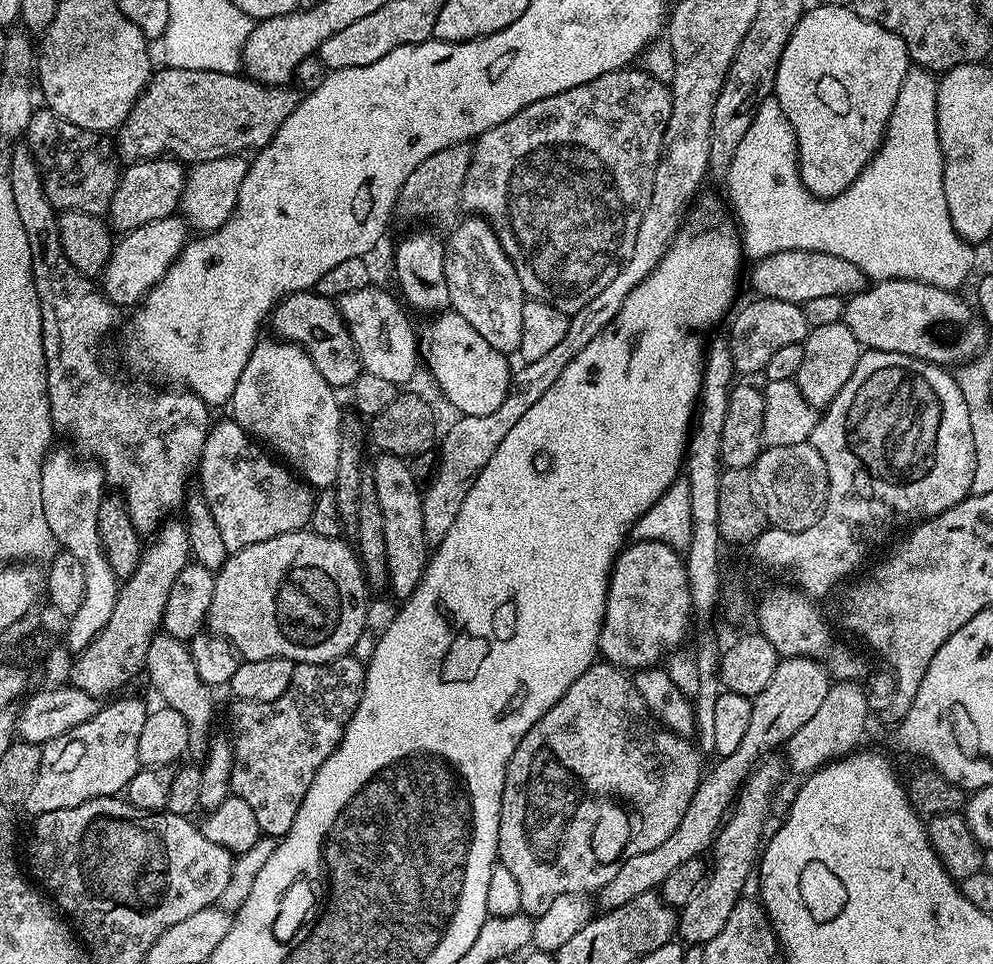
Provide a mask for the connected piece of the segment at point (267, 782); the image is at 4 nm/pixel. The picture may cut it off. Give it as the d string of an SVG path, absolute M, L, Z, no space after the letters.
M356 654L339 656L330 662L322 662L321 664L296 664L294 678L290 678L290 686L286 686L286 691L279 698L274 698L274 702L246 702L245 700L236 700L233 703L232 732L230 731L232 753L234 754L231 795L242 798L242 802L246 802L246 806L250 806L250 810L254 810L254 818L258 818L258 826L265 837L279 838L285 836L290 830L290 826L302 806L302 798L306 798L306 790L310 790L310 782L314 782L314 774L318 774L322 762L326 762L326 758L330 758L330 754L339 746L341 738L344 737L346 726L350 722L350 718L354 714L354 710L364 693L365 671L365 661L363 659L359 660Z

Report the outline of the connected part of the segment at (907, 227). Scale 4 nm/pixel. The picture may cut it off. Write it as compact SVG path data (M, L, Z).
M919 66L909 67L902 90L898 94L898 102L894 102L892 116L888 119L888 129L884 132L884 139L880 142L880 149L872 155L872 161L850 182L850 186L842 194L837 196L823 197L815 196L806 186L800 177L800 158L796 155L796 135L782 110L780 103L769 98L762 101L756 107L754 122L750 122L750 130L738 142L738 150L734 150L734 158L730 162L726 179L728 179L728 200L731 211L734 213L735 223L738 225L738 235L743 251L752 255L753 261L766 258L770 254L778 254L782 250L810 250L811 252L821 252L822 254L834 254L834 258L846 258L854 262L865 274L869 281L877 280L921 280L927 284L933 284L939 288L959 289L959 284L964 284L968 280L968 275L972 272L972 267L976 264L976 256L972 253L973 245L969 241L961 239L952 225L952 219L946 206L946 190L944 189L944 151L938 138L938 122L936 121L936 85L937 79L928 69Z

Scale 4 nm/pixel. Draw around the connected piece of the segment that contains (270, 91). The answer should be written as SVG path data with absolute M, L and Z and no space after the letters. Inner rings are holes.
M161 67L149 80L144 93L134 102L130 114L124 119L114 136L114 147L124 162L171 158L185 165L210 162L214 158L247 153L247 148L259 150L278 134L278 126L294 114L301 93L292 86L259 84L244 74L211 72L210 70L182 70Z

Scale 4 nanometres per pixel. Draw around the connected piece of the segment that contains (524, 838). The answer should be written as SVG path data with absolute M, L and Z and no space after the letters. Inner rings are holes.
M594 662L590 665L582 674L582 678L578 678L578 682L574 682L574 686L570 686L570 690L566 690L566 694L562 694L562 698L558 698L558 702L554 702L554 706L550 706L550 710L546 710L546 714L542 714L538 722L534 722L534 726L530 726L506 766L496 850L499 863L504 864L506 870L510 870L510 874L514 874L514 879L518 882L523 911L535 918L547 910L554 898L589 894L588 892L592 891L595 893L605 888L614 878L614 874L622 870L622 862L630 862L634 854L642 854L646 850L654 850L654 846L662 846L662 842L666 842L666 838L674 834L678 822L682 822L682 814L686 814L690 798L694 798L694 790L700 785L700 759L701 753L689 737L671 732L653 716L636 688L635 679L625 669L611 662Z

